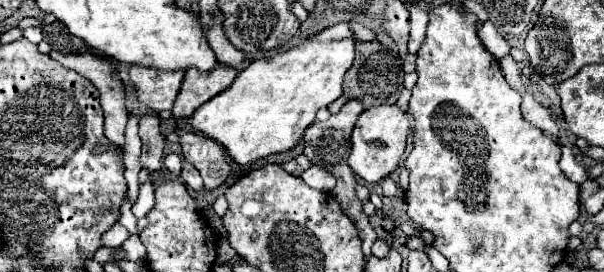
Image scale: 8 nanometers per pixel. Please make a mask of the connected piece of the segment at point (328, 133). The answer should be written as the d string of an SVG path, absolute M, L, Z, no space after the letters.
M352 99L352 101L348 101L348 103L340 109L340 113L332 115L326 123L324 123L324 121L314 121L314 123L306 129L306 135L304 135L304 155L312 161L312 165L322 167L322 169L326 169L328 173L332 173L336 179L348 183L348 187L350 187L350 197L354 195L354 185L356 185L356 181L354 181L354 173L350 171L350 167L348 167L346 161L348 161L348 155L350 155L350 149L352 149L350 135L352 135L352 129L354 129L354 125L356 125L356 119L358 119L360 113L362 113L360 101L358 101L358 99Z

